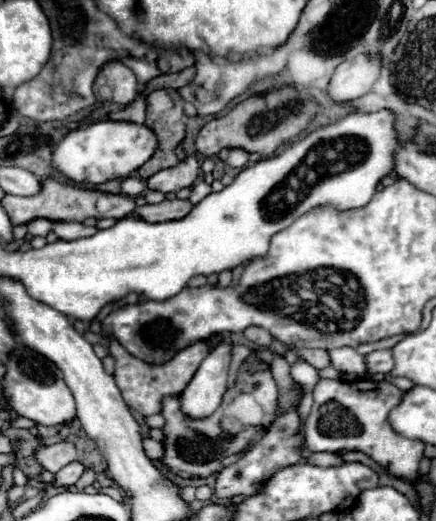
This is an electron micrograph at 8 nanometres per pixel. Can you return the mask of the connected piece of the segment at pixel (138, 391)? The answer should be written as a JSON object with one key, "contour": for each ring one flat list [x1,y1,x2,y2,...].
{"contour":[[110,341,108,345,108,353,114,357,116,361,116,371,114,371,114,381,122,393,122,399,126,401,126,405,132,411,138,411,140,415,154,415,160,411,160,399,166,395,176,395,182,393,184,387,188,385,188,381,192,379,192,375,196,373,198,365,202,363,204,355,202,355,202,341,182,349,180,353,176,353,168,363,164,365,148,365,136,357,132,357,126,349,122,349,116,341]]}

